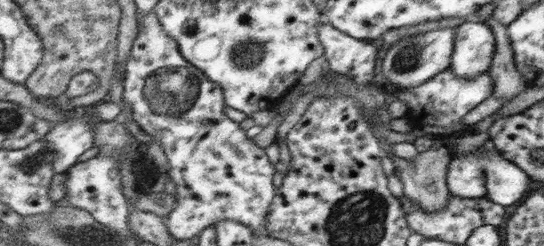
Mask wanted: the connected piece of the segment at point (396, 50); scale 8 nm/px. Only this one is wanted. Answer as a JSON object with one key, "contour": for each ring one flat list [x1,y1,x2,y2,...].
{"contour":[[453,26,401,38,399,42,391,45,383,58,381,64,383,76,396,88,417,88,421,84,428,83,430,79,440,75,440,72,447,71,451,67,452,55,456,49,457,30,458,26]]}

